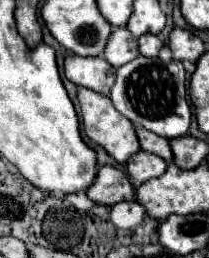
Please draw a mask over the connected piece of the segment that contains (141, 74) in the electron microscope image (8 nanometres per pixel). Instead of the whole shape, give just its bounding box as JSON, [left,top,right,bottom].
[111,57,191,139]

